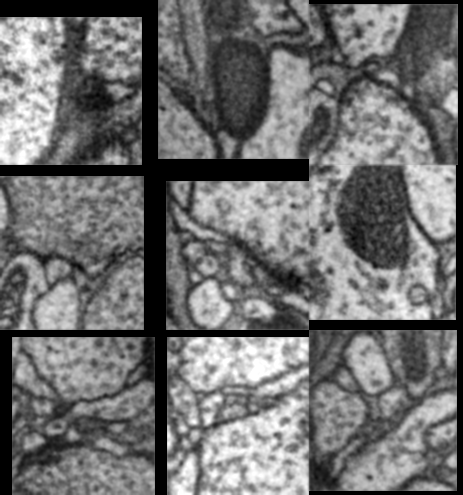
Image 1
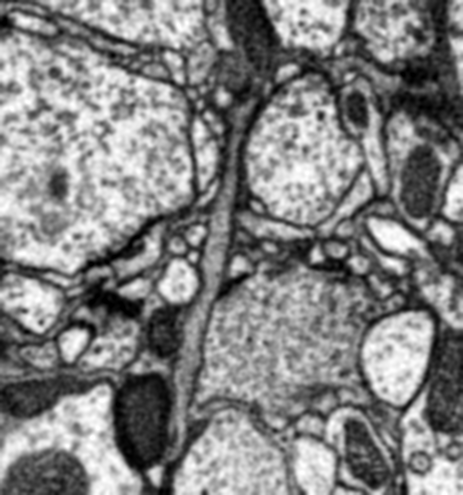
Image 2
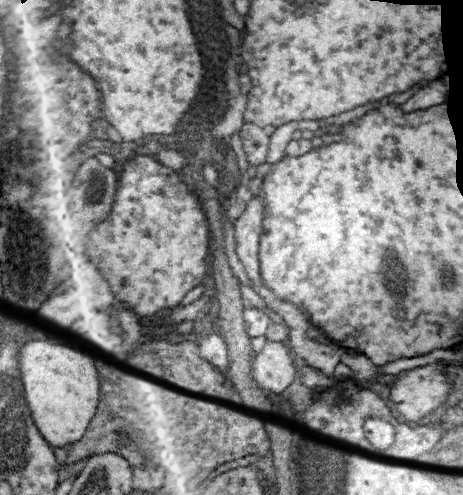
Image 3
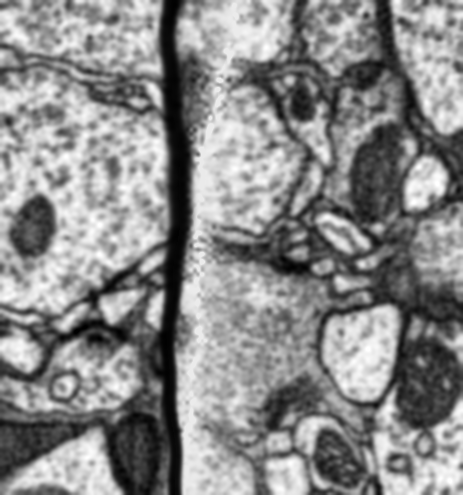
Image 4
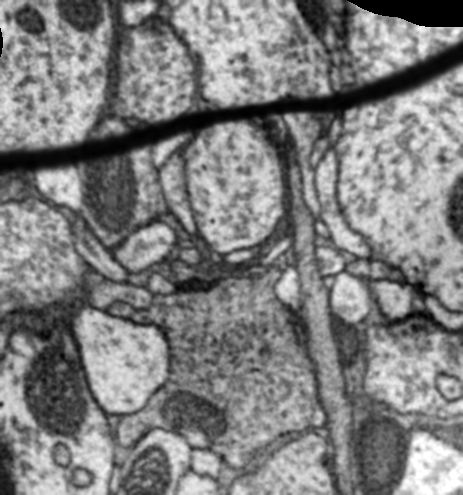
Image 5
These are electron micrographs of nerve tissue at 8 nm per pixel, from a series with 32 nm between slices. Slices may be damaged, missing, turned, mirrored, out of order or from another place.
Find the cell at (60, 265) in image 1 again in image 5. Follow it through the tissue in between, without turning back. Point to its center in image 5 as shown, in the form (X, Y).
(205, 462)

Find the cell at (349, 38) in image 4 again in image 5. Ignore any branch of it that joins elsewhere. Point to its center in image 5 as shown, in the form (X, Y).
(156, 81)

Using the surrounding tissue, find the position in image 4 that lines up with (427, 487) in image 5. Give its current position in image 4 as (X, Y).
(88, 484)

